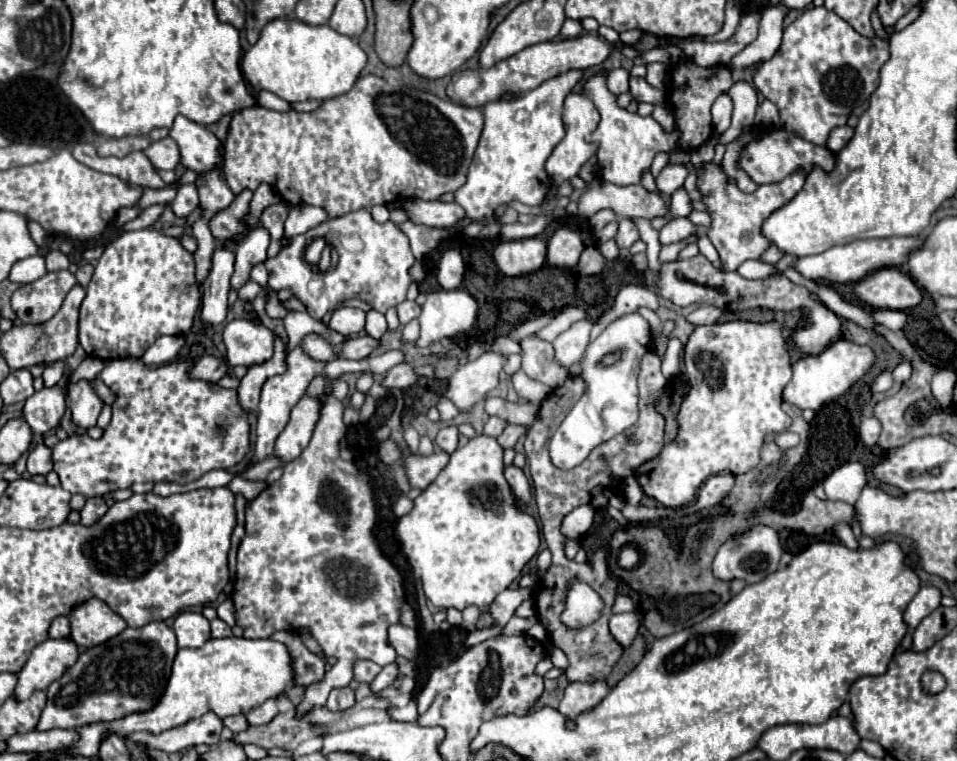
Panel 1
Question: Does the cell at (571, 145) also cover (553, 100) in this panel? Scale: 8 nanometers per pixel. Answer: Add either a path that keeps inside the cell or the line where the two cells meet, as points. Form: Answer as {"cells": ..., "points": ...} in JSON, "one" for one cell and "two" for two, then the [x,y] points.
{"cells":"two","points":[[552,187],[552,182],[550,182],[550,177],[545,169],[545,163],[551,156],[553,149],[565,136],[562,110],[565,97],[571,92]]}

